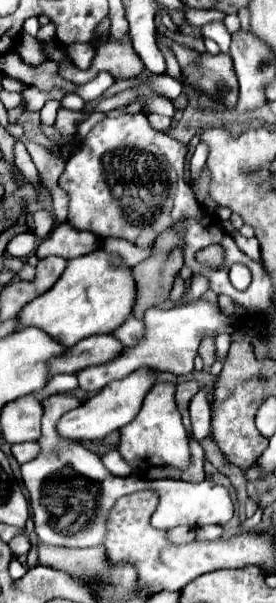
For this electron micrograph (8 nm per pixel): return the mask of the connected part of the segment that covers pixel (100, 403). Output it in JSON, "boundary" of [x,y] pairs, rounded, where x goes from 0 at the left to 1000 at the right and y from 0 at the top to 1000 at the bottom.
{"boundary":[[[543,610],[493,614],[486,620],[464,620],[449,630],[399,633],[355,653],[341,653],[312,667],[297,667],[283,677],[232,687],[210,700],[210,716],[239,726],[268,726],[268,730],[297,730],[297,733],[362,733],[362,730],[377,730],[399,716],[442,710],[442,706],[457,706],[464,700],[486,697],[486,690],[500,687],[500,680],[522,667],[522,657],[543,650],[543,643],[565,633],[572,633],[572,617],[543,614]]]}

